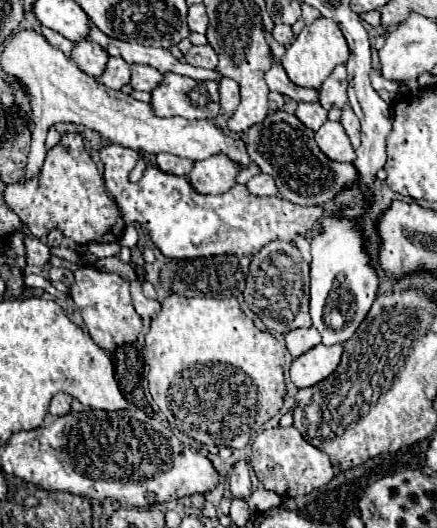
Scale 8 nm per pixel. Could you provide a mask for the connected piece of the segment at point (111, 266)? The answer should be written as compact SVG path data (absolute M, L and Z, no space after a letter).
M106 257L106 259L100 259L100 261L96 263L96 267L98 267L98 269L102 269L102 271L118 273L118 275L122 275L126 281L136 279L136 275L134 275L132 267L130 267L130 265L126 265L126 263L122 263L118 257Z

